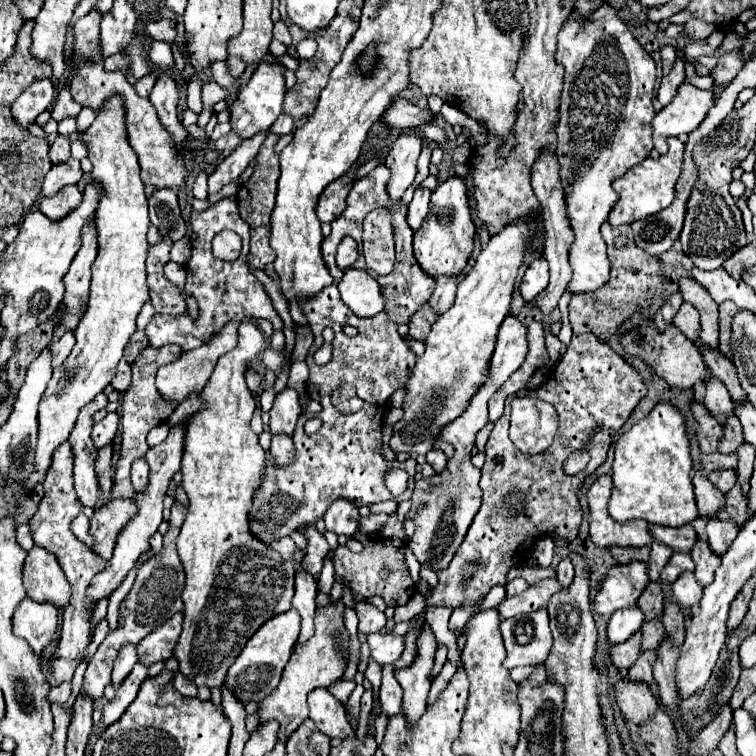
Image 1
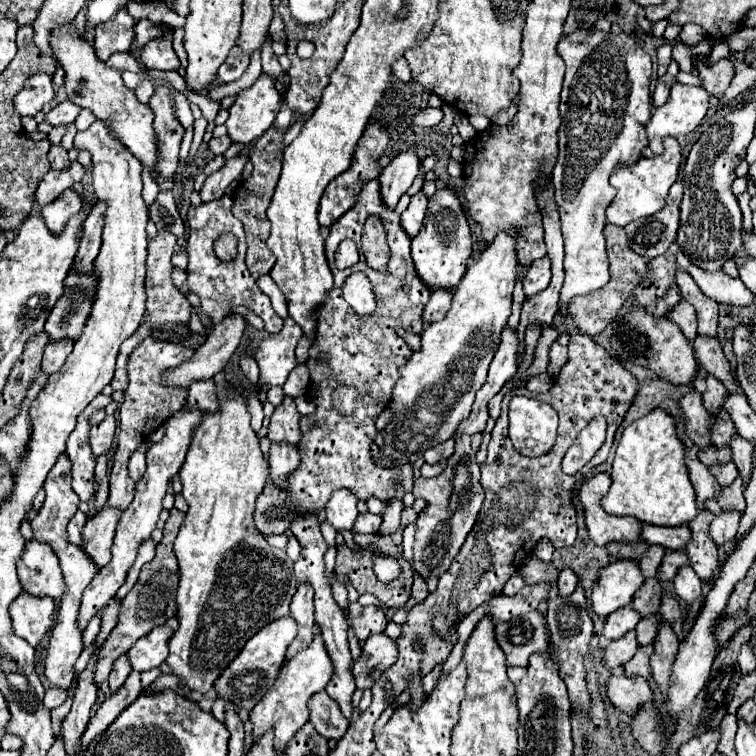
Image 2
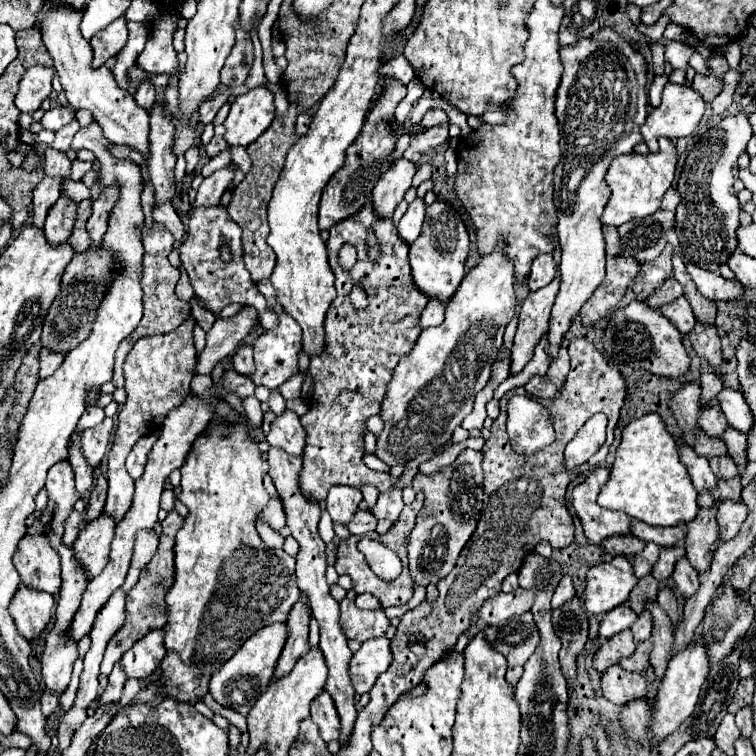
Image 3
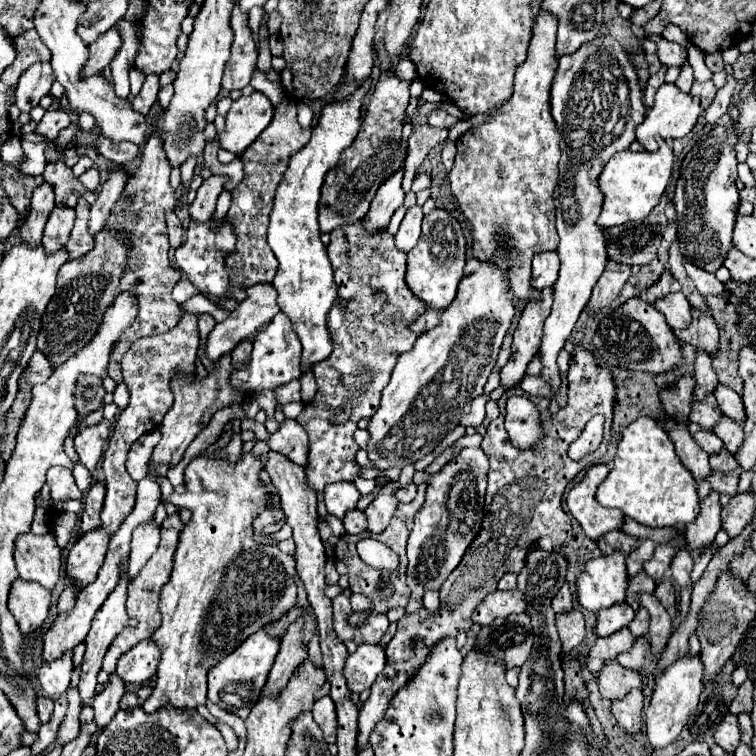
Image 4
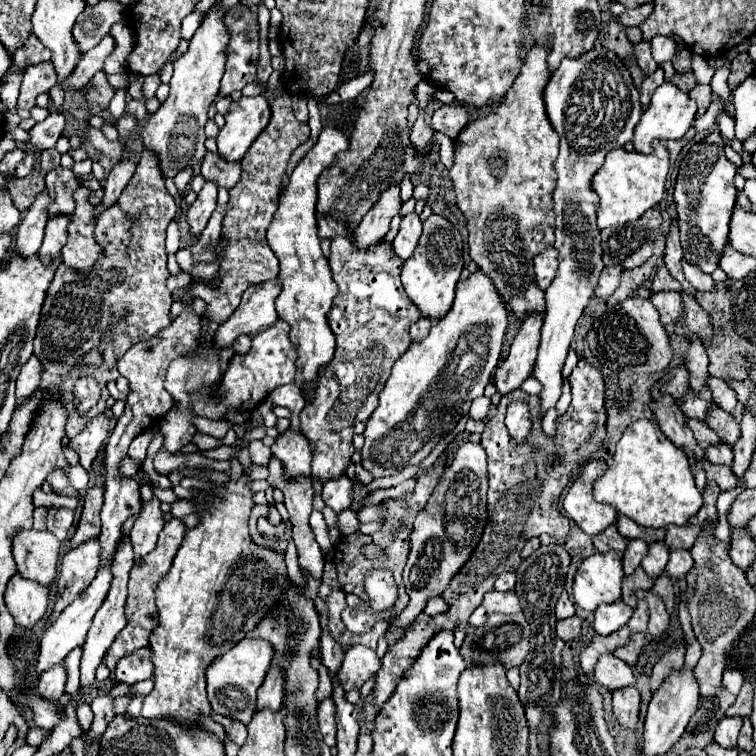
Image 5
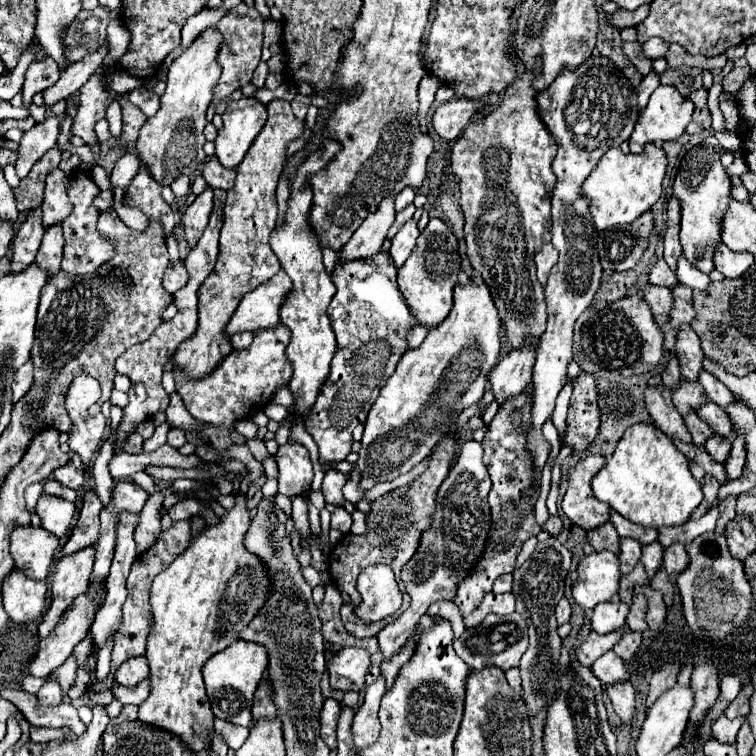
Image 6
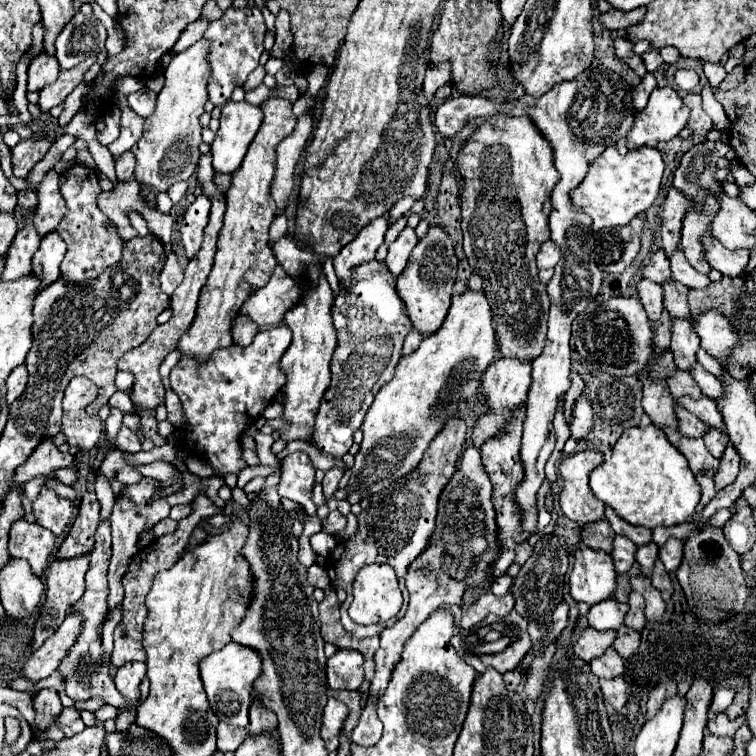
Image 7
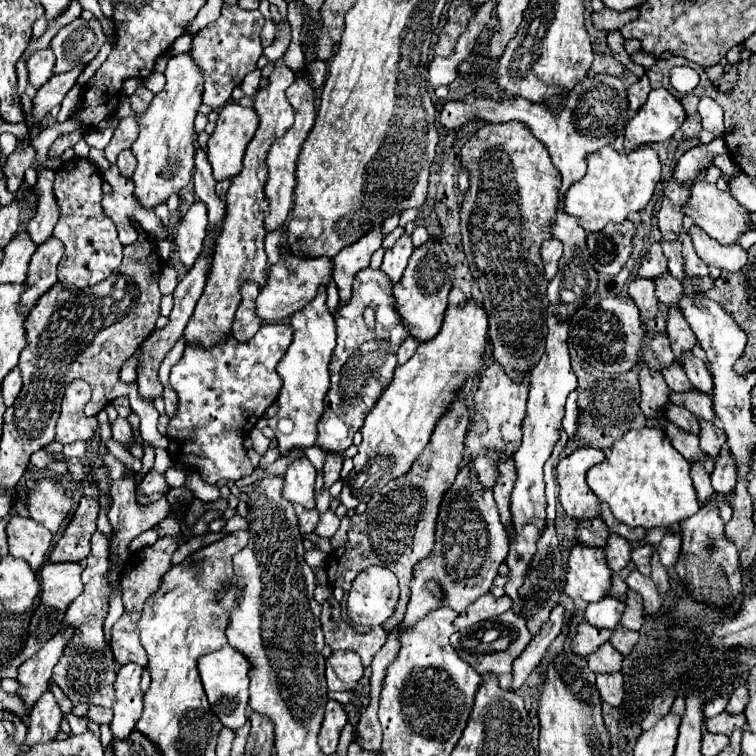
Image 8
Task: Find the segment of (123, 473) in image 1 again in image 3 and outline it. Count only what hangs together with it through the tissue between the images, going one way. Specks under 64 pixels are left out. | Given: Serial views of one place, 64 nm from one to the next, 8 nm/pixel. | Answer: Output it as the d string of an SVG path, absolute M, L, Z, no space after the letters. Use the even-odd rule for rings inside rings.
M190 316L180 324L176 330L160 336L150 336L150 338L140 338L136 340L134 348L126 356L124 362L124 378L126 378L126 392L128 400L118 412L118 426L114 434L114 446L110 448L108 454L108 464L106 464L106 480L108 480L108 500L104 506L104 512L112 516L116 522L124 518L132 504L132 488L134 480L128 476L124 468L124 460L132 446L138 442L138 438L150 434L156 430L166 414L184 400L184 396L190 390L190 380L194 376L194 366L196 366L196 348L194 348L194 336L192 330L196 326L196 320Z

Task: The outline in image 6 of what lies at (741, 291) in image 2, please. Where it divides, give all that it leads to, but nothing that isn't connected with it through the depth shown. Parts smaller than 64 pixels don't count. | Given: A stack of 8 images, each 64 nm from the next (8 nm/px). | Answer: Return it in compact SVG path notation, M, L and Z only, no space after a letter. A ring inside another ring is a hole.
M684 256L678 258L678 266L676 266L676 278L680 284L684 286L690 286L692 290L704 290L708 288L708 274L700 272L698 268L694 268L692 264L688 264L688 260Z

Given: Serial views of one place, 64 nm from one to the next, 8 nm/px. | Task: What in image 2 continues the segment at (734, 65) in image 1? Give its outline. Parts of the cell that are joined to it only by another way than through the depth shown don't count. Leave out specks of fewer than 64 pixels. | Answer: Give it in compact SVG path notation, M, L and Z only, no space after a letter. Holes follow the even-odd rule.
M722 58L712 66L704 66L704 64L698 66L698 78L702 80L704 90L710 96L722 96L732 76L734 76L734 66L728 58Z

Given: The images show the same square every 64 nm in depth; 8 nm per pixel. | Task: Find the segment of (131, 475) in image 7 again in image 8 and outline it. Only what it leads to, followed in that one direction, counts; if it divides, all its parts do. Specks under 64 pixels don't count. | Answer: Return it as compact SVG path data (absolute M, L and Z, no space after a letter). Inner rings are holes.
M110 452L104 454L104 458L102 458L102 466L108 470L108 474L110 474L112 480L120 480L122 474L124 474L124 472L122 472L122 470L124 470L124 464L118 462Z

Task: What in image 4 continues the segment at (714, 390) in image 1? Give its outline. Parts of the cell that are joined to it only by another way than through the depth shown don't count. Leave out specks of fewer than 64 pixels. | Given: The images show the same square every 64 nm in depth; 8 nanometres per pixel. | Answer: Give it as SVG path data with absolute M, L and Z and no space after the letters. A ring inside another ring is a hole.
M696 350L694 380L696 380L696 388L694 388L694 398L696 400L704 400L718 386L718 376L712 370L710 356L704 350Z

